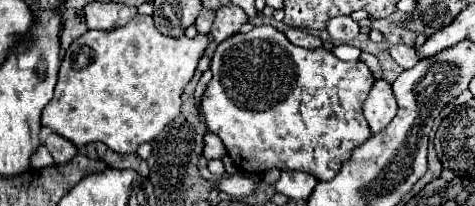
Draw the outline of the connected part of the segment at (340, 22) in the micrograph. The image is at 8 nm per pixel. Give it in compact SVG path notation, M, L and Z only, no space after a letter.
M334 16L328 20L326 30L334 42L354 42L360 32L358 24L350 16Z

